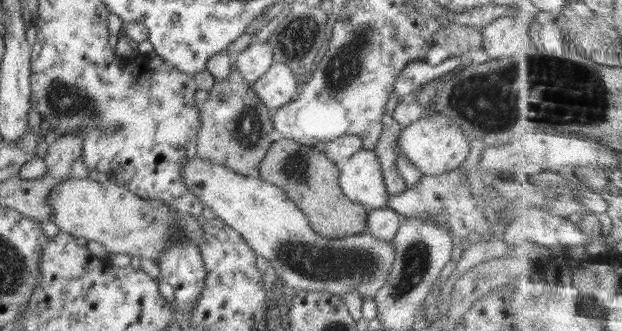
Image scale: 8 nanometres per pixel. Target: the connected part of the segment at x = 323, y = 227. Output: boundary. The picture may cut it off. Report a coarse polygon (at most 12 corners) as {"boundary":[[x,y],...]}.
{"boundary":[[272,143],[258,178],[279,186],[324,238],[364,232],[322,148]]}

